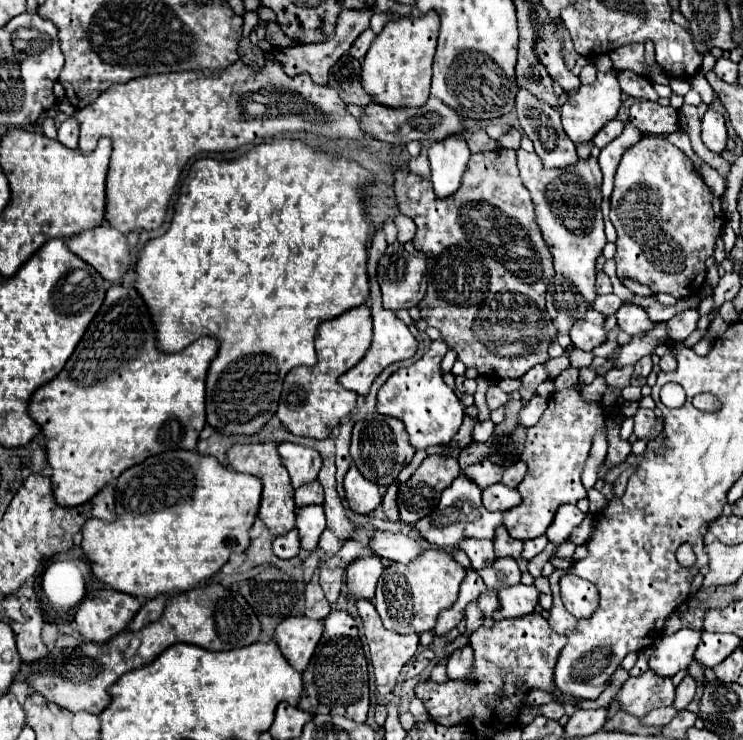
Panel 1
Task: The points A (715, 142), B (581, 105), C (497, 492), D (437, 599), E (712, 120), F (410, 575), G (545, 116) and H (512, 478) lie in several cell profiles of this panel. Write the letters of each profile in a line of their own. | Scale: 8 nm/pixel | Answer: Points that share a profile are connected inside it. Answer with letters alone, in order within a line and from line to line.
A E
B
C
D F
G
H

